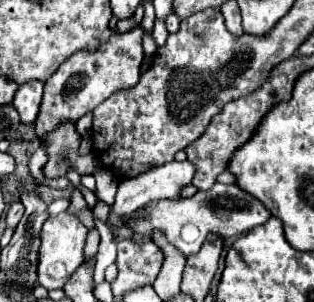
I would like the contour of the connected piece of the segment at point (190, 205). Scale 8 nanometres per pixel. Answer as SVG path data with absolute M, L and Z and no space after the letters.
M216 183L208 191L196 191L192 197L176 197L176 199L154 199L142 207L142 215L128 221L128 229L132 231L132 241L142 245L152 241L154 231L160 231L168 243L172 243L182 255L196 255L210 233L228 239L234 235L242 235L256 225L262 225L270 219L270 211L252 195L240 191L236 185Z

